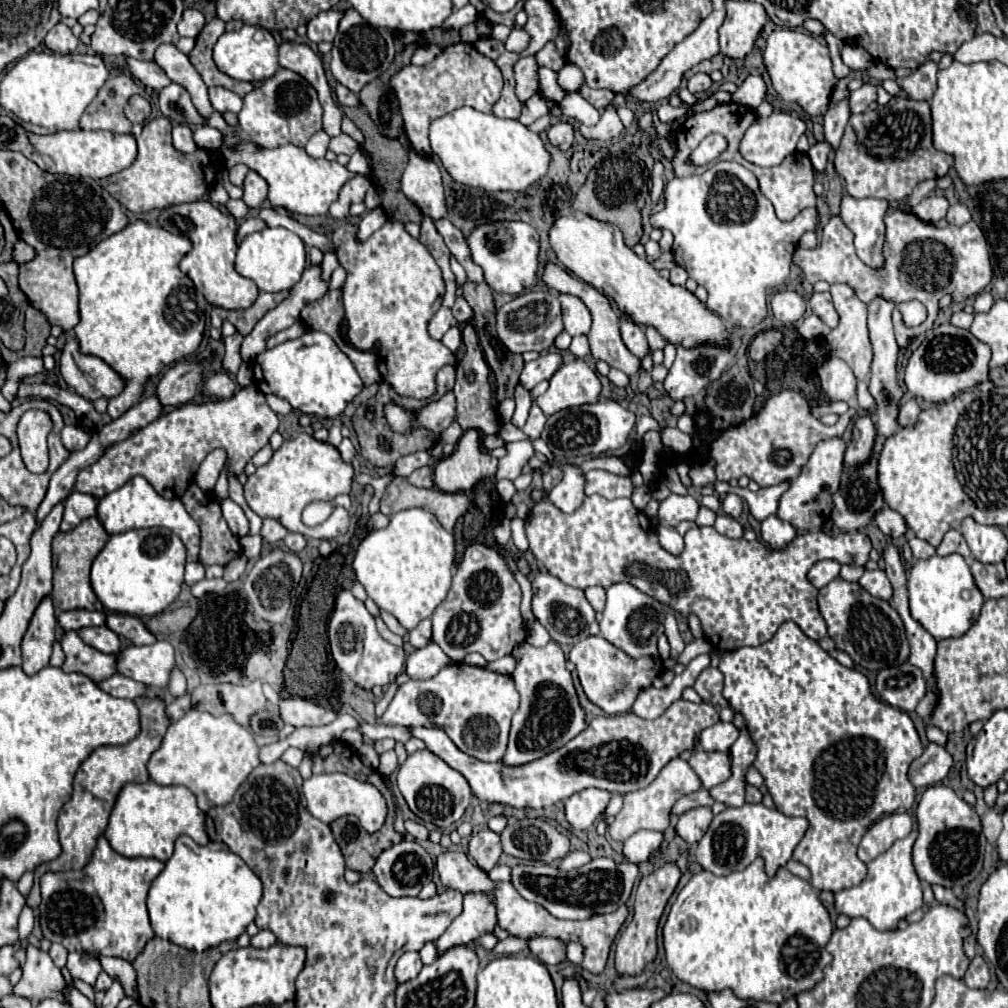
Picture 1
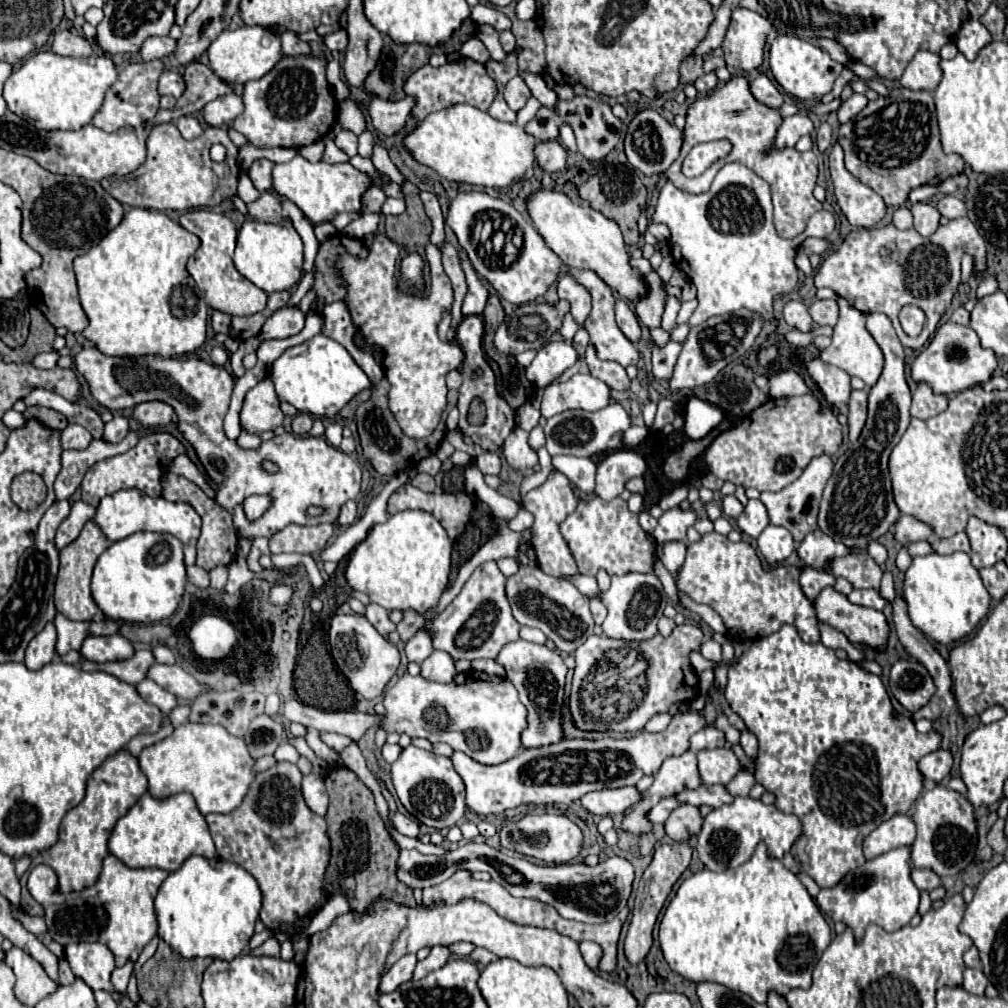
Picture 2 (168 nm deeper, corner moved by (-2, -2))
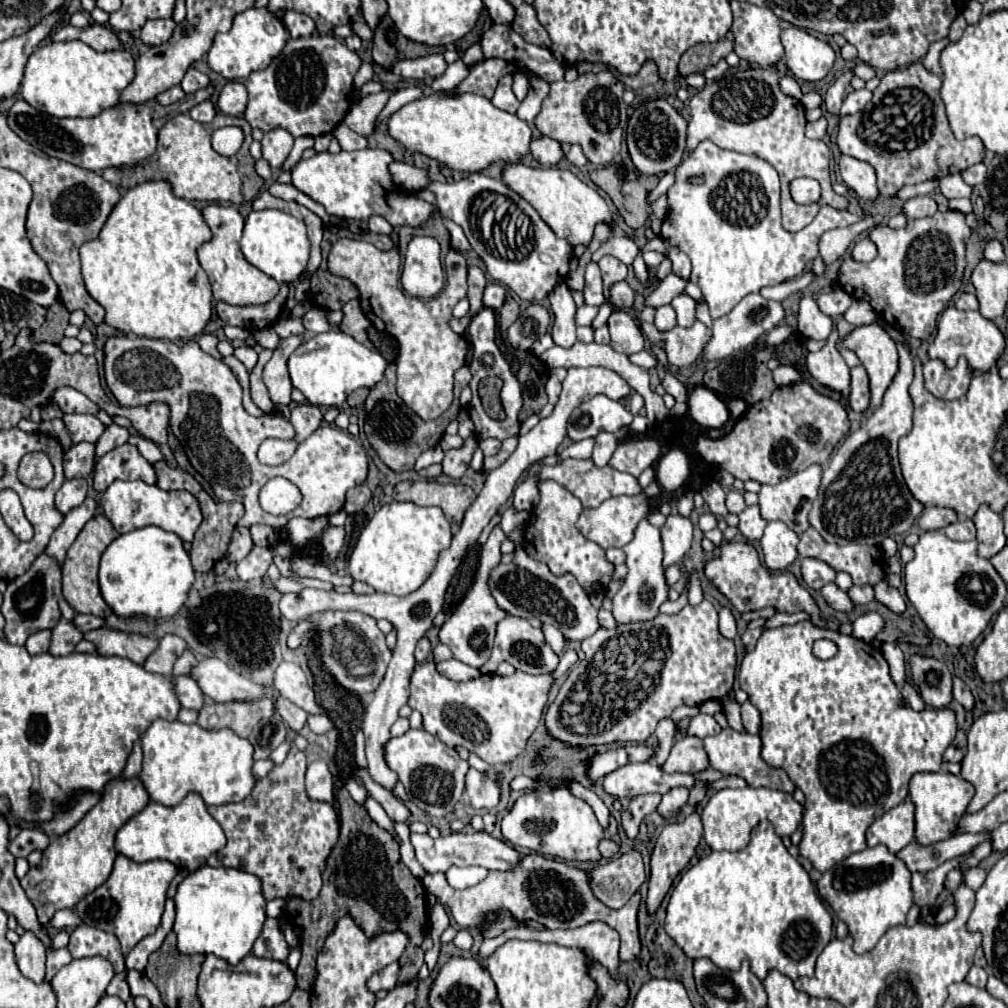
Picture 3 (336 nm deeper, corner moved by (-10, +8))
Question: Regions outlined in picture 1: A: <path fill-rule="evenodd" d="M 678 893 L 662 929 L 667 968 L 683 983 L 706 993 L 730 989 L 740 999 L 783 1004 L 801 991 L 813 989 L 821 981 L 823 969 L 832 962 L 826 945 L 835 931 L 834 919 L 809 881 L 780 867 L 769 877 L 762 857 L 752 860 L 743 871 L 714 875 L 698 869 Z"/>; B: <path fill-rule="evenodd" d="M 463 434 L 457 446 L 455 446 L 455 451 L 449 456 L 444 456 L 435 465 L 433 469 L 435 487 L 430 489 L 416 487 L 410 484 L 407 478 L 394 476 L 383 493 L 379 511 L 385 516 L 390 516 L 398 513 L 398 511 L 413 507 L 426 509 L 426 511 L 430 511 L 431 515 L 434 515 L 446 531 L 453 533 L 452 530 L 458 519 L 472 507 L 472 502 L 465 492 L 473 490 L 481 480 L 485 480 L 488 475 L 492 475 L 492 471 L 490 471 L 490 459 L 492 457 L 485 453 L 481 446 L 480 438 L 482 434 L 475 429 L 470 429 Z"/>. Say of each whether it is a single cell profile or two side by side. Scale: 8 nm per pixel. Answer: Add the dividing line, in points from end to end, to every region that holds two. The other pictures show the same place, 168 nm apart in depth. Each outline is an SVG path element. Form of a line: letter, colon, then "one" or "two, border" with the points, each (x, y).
A: one
B: two, border (435, 487), (446, 492), (464, 492)

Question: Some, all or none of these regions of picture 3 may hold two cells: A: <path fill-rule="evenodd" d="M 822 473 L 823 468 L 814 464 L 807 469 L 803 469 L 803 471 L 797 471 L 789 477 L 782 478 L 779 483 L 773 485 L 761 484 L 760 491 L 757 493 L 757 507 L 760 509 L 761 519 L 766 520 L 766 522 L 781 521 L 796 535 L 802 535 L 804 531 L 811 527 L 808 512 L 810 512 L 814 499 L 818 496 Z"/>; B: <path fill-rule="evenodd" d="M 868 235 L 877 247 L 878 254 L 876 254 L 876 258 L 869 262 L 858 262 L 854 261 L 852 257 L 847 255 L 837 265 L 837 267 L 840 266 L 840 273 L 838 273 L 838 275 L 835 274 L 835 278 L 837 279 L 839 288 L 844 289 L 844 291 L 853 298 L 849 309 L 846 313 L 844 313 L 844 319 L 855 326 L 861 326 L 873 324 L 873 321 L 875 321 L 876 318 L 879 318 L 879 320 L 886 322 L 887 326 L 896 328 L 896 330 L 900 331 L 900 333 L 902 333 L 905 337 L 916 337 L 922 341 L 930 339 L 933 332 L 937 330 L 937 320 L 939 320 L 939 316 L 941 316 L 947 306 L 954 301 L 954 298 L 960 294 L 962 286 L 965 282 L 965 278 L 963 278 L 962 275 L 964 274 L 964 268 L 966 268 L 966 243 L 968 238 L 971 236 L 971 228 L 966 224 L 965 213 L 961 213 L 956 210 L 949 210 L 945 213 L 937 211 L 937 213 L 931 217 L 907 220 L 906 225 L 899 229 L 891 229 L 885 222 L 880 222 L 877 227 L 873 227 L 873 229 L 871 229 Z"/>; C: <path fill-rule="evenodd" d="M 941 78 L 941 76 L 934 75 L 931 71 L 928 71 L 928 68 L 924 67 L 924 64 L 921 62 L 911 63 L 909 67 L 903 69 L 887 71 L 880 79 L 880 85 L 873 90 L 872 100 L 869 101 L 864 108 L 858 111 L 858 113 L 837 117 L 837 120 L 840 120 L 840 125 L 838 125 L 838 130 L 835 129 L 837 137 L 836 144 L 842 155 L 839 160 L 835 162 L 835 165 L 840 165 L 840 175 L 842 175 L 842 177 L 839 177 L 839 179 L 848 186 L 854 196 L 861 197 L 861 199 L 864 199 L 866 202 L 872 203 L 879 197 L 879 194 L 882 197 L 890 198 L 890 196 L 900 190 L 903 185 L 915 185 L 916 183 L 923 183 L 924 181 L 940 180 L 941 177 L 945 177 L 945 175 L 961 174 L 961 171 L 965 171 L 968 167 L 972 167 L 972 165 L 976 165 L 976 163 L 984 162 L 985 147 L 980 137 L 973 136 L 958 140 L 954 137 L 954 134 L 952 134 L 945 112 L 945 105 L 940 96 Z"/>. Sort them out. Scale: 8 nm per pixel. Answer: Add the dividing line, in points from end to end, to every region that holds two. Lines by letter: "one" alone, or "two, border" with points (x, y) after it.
A: one
B: two, border (853, 300), (866, 301), (877, 317)
C: two, border (842, 154), (848, 154), (865, 160), (874, 169), (877, 191), (879, 193)

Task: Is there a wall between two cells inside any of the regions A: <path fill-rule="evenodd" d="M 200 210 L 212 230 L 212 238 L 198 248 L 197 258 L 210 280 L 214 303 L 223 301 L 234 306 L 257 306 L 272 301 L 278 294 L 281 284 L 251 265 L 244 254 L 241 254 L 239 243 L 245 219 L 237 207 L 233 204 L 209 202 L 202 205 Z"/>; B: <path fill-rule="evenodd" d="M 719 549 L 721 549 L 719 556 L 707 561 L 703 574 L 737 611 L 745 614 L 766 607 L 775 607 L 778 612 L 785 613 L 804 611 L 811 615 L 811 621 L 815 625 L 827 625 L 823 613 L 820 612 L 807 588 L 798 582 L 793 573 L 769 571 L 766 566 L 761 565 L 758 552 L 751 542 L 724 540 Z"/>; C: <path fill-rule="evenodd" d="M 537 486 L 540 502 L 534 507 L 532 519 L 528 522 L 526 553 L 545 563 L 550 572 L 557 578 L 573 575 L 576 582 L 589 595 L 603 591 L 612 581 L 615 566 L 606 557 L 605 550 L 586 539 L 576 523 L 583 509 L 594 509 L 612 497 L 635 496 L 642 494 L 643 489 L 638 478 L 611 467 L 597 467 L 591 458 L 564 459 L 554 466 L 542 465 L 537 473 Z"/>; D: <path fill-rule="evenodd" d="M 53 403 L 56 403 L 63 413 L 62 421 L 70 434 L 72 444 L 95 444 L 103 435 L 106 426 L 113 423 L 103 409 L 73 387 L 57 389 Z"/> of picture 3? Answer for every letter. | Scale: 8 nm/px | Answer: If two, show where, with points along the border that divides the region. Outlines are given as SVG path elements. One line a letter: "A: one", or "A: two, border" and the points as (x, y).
A: one
B: one
C: two, border (537, 482), (547, 479), (555, 480), (569, 490), (581, 502), (583, 508)
D: two, border (63, 414), (71, 412), (93, 414), (105, 426)

